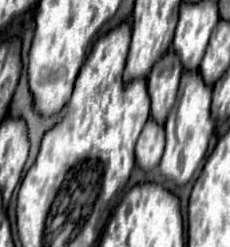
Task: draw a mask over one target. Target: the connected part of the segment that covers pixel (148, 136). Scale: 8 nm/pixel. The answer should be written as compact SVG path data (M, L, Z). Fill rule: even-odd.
M151 117L147 119L137 145L135 145L135 159L137 165L145 171L151 171L159 165L159 159L163 155L163 147L165 147L165 131L163 125L155 123Z

